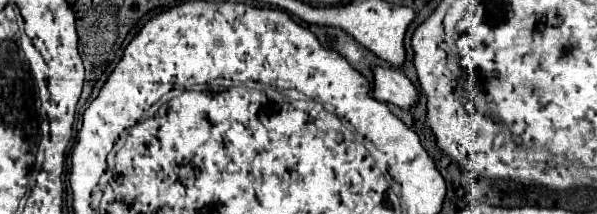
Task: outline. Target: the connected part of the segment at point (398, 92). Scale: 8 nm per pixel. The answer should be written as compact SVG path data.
M372 67L374 75L374 97L378 101L394 103L398 107L412 107L418 99L414 85L406 79L406 75L394 67Z

